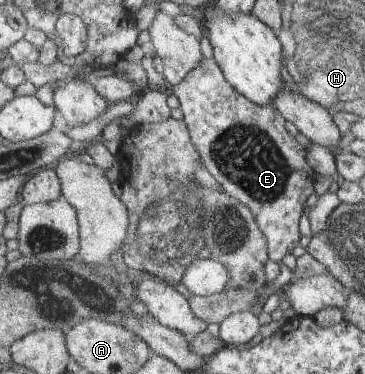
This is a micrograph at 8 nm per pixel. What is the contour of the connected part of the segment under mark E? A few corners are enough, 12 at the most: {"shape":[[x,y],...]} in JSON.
{"shape":[[202,60],[173,93],[207,171],[280,263],[316,173],[274,102]]}

